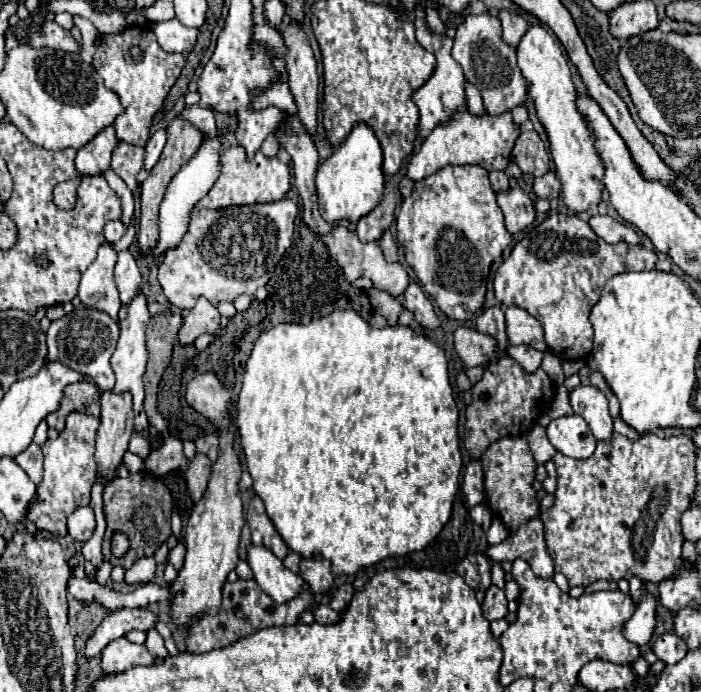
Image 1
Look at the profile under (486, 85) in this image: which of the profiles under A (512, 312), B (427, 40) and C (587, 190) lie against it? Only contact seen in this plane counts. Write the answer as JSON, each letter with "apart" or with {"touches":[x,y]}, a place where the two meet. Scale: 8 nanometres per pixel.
{"A":"apart","B":{"touches":[457,61]},"C":{"touches":[520,72]}}

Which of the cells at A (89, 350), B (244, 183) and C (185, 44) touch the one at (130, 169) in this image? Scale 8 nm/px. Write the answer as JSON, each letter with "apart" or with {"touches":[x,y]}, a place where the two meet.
{"A":"apart","B":"apart","C":"apart"}

